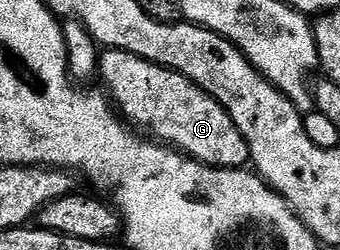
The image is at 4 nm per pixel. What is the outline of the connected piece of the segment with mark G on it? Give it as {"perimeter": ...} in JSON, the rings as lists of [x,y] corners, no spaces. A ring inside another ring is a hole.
{"perimeter":[[[104,49],[99,55],[97,74],[100,79],[103,77],[103,82],[107,85],[106,93],[114,109],[144,135],[174,148],[204,166],[237,170],[248,165],[249,148],[241,132],[237,132],[237,124],[233,124],[233,120],[225,112],[225,108],[217,104],[217,100],[210,98],[185,76],[167,70],[164,66],[146,62],[144,58],[138,58],[124,50],[108,49]]]}

